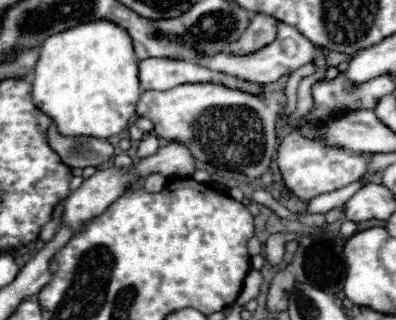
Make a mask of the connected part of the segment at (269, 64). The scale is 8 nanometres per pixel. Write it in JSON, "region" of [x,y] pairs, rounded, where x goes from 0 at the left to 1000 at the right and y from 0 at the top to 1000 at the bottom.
{"region":[[[707,75],[702,119],[692,125],[692,138],[677,138],[672,150],[636,163],[631,175],[581,175],[581,163],[556,163],[551,175],[530,175],[530,181],[515,175],[510,188],[500,188],[500,200],[520,206],[530,219],[601,238],[611,250],[646,256],[646,263],[687,263],[687,256],[702,256],[712,238],[737,231],[758,206],[788,200],[798,188],[798,175],[803,175],[803,150],[793,138],[783,138],[747,88],[732,88],[727,75]]]}

